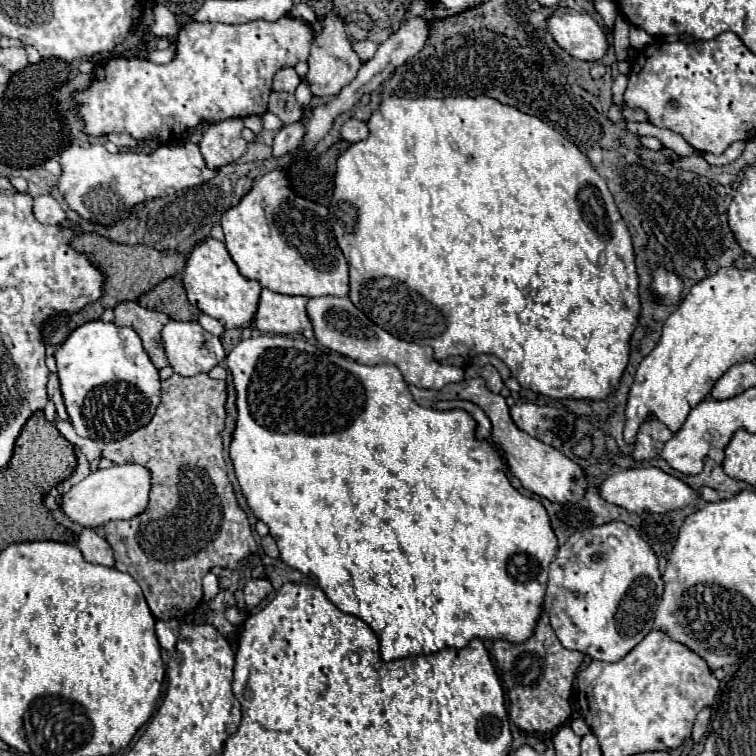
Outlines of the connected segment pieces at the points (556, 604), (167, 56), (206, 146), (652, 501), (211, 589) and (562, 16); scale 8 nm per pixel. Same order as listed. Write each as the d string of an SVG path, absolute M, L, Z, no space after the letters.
M612 521L574 533L558 549L550 563L544 611L566 649L614 663L652 631L662 591L658 557L652 547L634 527Z
M172 43L168 49L164 49L164 51L150 51L148 53L148 59L150 61L154 61L154 63L170 63L172 59L174 59L174 55L176 55L176 45Z
M232 117L232 119L226 119L226 121L220 121L216 127L208 129L200 141L200 149L204 153L204 159L208 163L208 167L216 169L216 167L222 167L222 165L228 165L228 163L234 163L238 157L242 157L246 153L246 141L242 139L240 131L242 131L244 123L240 117Z
M638 467L638 469L626 469L620 473L614 473L602 483L600 495L608 503L614 503L634 513L668 513L674 509L684 509L692 501L700 499L696 489L692 489L690 485L686 485L674 475L664 473L658 467Z
M208 573L206 577L204 577L204 601L210 601L210 599L214 599L216 595L218 595L218 577L214 575L214 573Z
M554 7L546 25L554 41L576 59L598 61L608 49L606 33L586 13Z

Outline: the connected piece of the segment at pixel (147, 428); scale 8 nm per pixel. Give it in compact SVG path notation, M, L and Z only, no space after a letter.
M174 373L172 377L168 377L166 381L162 381L162 403L158 405L152 421L148 425L144 425L142 429L126 435L124 439L120 441L112 441L104 447L104 453L102 457L114 461L114 463L142 463L144 467L148 467L152 471L152 477L154 477L154 483L152 483L152 497L150 497L150 505L148 509L130 519L130 521L108 521L104 525L104 531L106 531L106 541L112 545L114 549L114 557L116 557L116 569L124 571L124 573L130 573L138 585L142 587L144 591L144 597L148 601L148 607L152 611L152 615L156 619L162 619L162 621L168 621L168 619L182 619L186 617L188 613L192 613L200 603L202 603L202 577L214 567L214 565L226 565L226 569L238 569L240 567L240 561L250 557L250 555L256 555L258 553L258 545L252 537L252 529L250 529L250 523L248 523L248 517L244 513L244 509L240 509L238 501L236 501L236 495L234 495L234 487L228 479L228 473L226 473L226 463L224 463L224 453L222 453L222 437L220 433L224 431L226 427L226 381L218 381L218 379L210 379L208 373L198 373L194 377L184 377L184 375L178 375Z

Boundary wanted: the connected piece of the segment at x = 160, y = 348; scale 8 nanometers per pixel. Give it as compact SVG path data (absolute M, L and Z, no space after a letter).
M124 301L114 307L114 315L116 315L114 323L118 327L132 327L140 335L144 349L148 351L152 363L158 369L168 365L162 337L160 337L162 327L166 325L166 321L170 321L166 313L144 309L142 305L138 305L138 301Z

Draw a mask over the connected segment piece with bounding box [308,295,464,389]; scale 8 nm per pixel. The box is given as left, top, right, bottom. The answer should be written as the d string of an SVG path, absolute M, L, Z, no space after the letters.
M332 295L314 297L308 301L308 315L312 319L316 339L324 347L344 357L350 357L362 365L396 365L408 385L416 385L422 389L442 389L448 383L456 383L464 379L462 367L442 365L432 357L430 347L422 347L392 337L390 333L374 325L360 309L356 309L348 297L332 297Z

